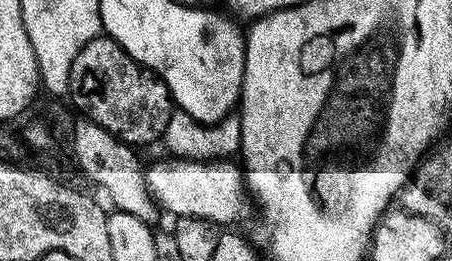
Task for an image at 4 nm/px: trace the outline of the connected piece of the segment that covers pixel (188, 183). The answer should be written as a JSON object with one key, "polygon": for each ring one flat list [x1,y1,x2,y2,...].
{"polygon":[[165,157,162,163,151,166,145,172,145,184,154,199,157,200,158,208,167,210,173,217,184,217,194,215,200,219,212,219,218,225,229,225,233,218,241,211,241,202,247,199,247,191,243,186,243,175,237,171,229,161,190,161,188,159,178,159,176,157]]}

